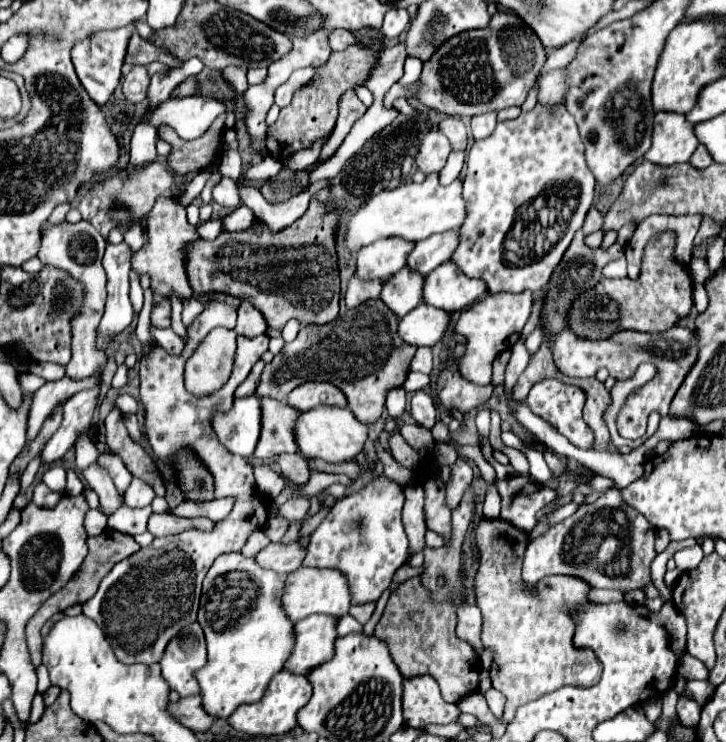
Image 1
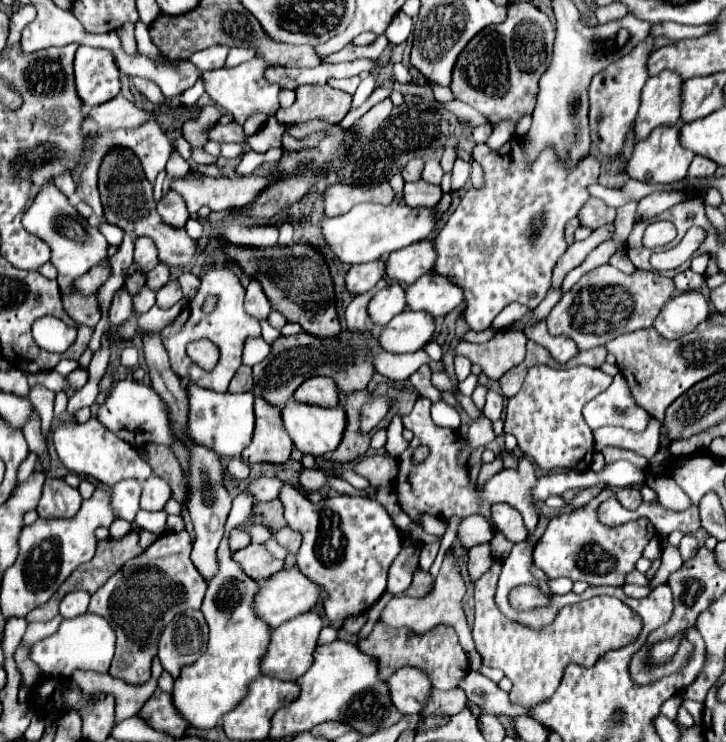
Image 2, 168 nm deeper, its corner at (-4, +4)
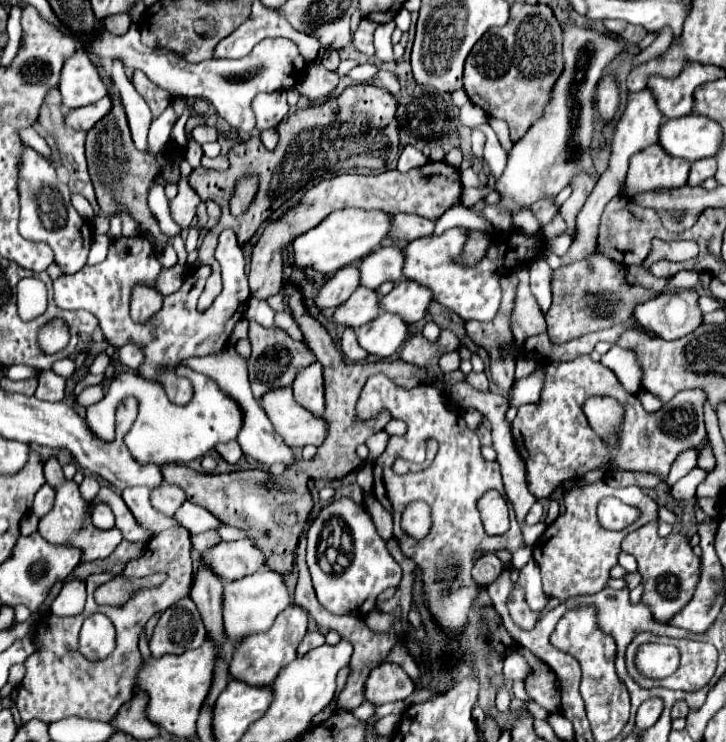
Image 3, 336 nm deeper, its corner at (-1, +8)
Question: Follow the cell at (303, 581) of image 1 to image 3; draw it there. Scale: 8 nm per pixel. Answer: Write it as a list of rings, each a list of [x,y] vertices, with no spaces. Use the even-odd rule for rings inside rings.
[[[257,570],[247,578],[225,584],[223,588],[223,628],[227,640],[239,640],[251,634],[267,632],[273,626],[277,614],[289,606],[289,592],[281,574],[273,570]]]

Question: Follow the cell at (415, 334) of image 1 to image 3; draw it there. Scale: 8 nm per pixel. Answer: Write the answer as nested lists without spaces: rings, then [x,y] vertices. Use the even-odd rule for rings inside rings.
[[[387,312],[379,314],[365,326],[359,326],[355,332],[359,336],[359,346],[363,346],[363,350],[377,358],[389,358],[405,344],[409,326],[399,316]]]

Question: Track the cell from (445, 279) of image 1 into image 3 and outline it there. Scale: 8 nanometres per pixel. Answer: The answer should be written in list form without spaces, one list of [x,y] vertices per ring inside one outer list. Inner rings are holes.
[[[401,282],[387,296],[379,298],[379,310],[399,314],[403,322],[415,324],[423,320],[427,306],[433,302],[431,290],[419,286],[417,282]]]

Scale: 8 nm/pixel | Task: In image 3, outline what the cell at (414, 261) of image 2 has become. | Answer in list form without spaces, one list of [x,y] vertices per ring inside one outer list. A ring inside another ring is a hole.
[[[383,246],[371,252],[359,264],[359,286],[377,290],[383,282],[399,282],[403,270],[403,252],[397,246]]]

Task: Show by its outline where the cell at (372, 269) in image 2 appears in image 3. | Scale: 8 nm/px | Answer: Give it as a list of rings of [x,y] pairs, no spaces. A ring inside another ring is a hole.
[[[345,266],[325,280],[325,284],[319,288],[315,296],[315,306],[321,310],[337,308],[357,290],[357,286],[359,286],[359,270],[355,266]]]

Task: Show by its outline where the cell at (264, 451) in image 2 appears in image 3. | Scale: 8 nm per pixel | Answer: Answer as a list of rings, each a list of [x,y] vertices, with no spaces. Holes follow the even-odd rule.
[[[227,442],[227,444],[219,444],[215,446],[215,450],[221,454],[221,458],[229,464],[237,464],[237,460],[241,458],[241,448],[237,442]]]

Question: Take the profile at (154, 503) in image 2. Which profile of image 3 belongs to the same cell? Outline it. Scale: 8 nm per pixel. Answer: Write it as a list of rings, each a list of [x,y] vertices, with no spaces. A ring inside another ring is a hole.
[[[165,482],[151,492],[151,504],[167,516],[173,516],[185,500],[187,496],[183,490],[179,490],[179,486],[171,486]]]

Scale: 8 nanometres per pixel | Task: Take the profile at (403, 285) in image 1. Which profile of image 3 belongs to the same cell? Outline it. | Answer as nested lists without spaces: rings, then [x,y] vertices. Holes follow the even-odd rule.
[[[357,288],[347,302],[343,302],[335,314],[333,320],[341,328],[359,328],[367,322],[371,322],[379,314],[379,298],[377,292]]]

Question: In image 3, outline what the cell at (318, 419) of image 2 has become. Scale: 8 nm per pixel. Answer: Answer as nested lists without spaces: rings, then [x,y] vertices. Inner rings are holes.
[[[291,386],[279,390],[269,390],[261,398],[261,406],[269,416],[275,432],[291,448],[303,448],[307,444],[321,446],[327,434],[327,424],[323,418],[315,418],[303,406],[293,400]]]

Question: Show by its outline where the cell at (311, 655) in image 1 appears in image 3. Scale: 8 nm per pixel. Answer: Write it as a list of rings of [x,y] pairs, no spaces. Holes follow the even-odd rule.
[[[299,606],[285,608],[273,622],[273,626],[263,634],[253,634],[243,638],[243,642],[233,650],[229,660],[229,674],[251,686],[271,686],[281,668],[295,660],[295,650],[303,636],[307,634],[307,612]]]

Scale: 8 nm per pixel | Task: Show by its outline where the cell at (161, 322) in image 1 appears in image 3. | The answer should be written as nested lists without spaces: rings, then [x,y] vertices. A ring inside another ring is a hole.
[[[175,264],[171,268],[161,268],[161,272],[159,272],[157,280],[155,280],[155,288],[163,296],[169,296],[175,290],[179,290],[179,286],[183,284],[185,274],[187,274],[187,266],[183,266],[183,264]]]

